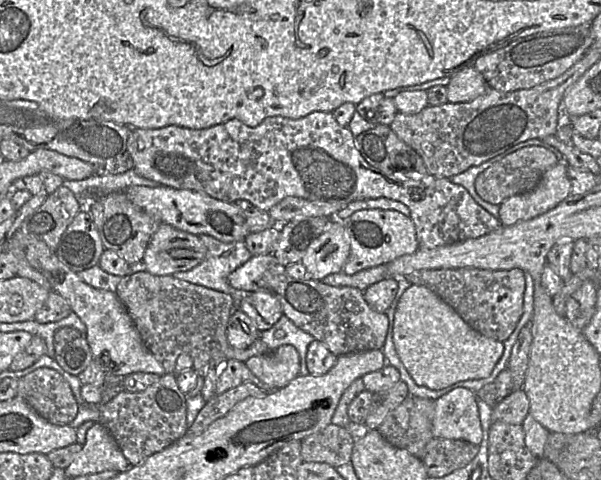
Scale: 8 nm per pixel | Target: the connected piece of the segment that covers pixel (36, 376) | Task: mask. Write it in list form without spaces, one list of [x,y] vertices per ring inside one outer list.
[[[36,369],[18,381],[17,395],[37,414],[56,425],[69,425],[79,405],[69,383],[55,370]]]

